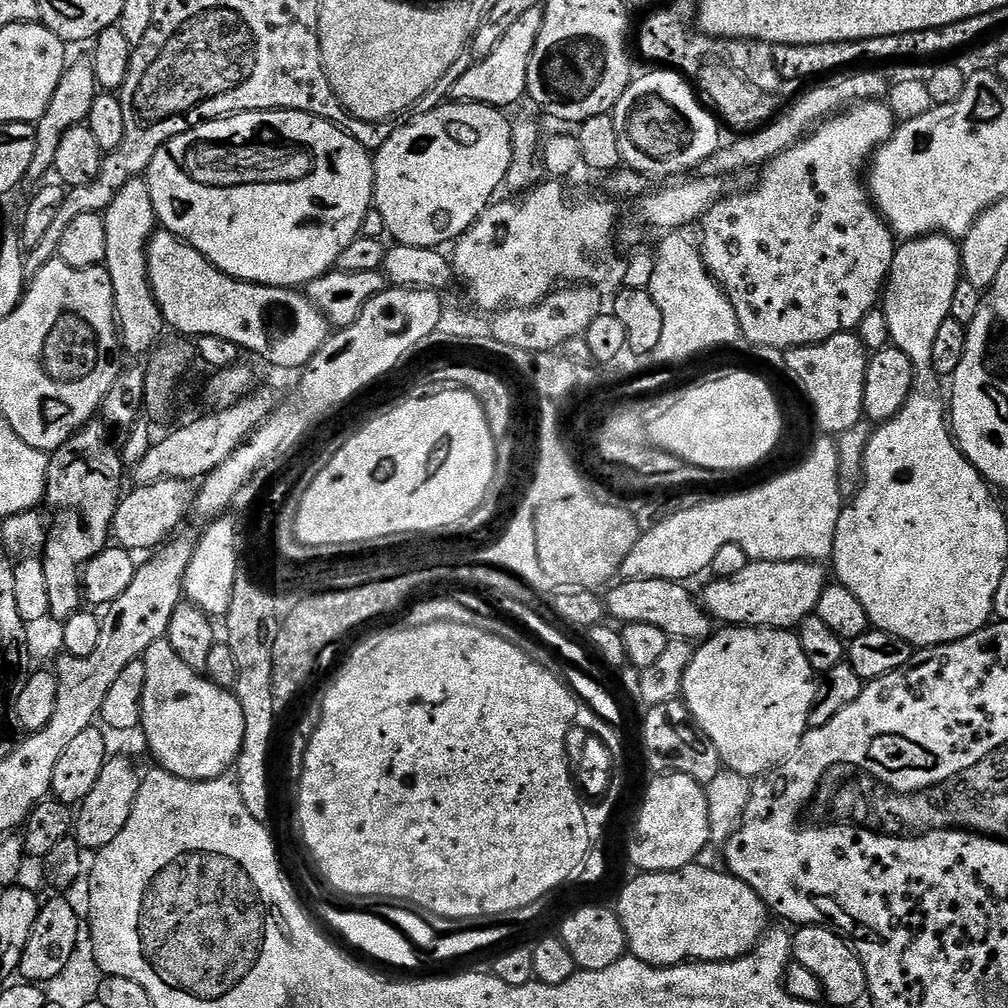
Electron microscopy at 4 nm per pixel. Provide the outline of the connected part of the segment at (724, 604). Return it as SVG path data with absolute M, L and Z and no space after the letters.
M753 560L734 578L713 579L704 588L702 603L713 621L742 628L795 629L815 613L826 586L819 563L811 560Z

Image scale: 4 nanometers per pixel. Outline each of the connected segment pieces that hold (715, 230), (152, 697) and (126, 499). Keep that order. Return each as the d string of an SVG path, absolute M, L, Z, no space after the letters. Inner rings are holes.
M869 100L857 104L832 119L824 121L811 134L804 137L778 158L763 165L759 173L760 181L756 184L756 192L744 192L741 196L725 195L724 199L712 207L704 215L702 227L704 227L704 244L699 245L704 264L708 267L708 273L714 277L720 289L728 295L728 300L734 306L734 314L738 314L738 326L740 335L745 341L749 340L756 348L807 348L810 344L820 344L826 338L830 338L839 332L856 332L860 327L862 318L870 314L881 303L882 293L888 278L888 271L894 262L894 254L898 247L897 237L888 226L888 221L876 211L871 195L862 179L862 173L869 167L870 161L876 152L887 144L888 139L898 127L898 121L893 112L888 109L887 103L880 100Z
M167 638L154 642L145 650L142 663L144 693L140 703L140 728L148 739L155 763L183 780L221 779L227 773L224 771L240 758L240 748L244 744L244 704L229 689L213 684L207 675L182 662Z
M159 480L153 484L133 487L133 492L129 496L127 493L116 506L116 517L113 518L111 527L115 543L129 550L155 549L163 545L183 522L184 515L192 504L192 488L191 483L183 480Z

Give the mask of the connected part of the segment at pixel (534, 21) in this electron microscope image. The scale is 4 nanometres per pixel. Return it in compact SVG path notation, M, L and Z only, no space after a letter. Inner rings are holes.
M543 7L530 10L522 14L510 30L494 46L494 50L488 56L483 57L473 68L468 68L452 84L453 101L462 104L485 104L491 108L508 110L511 104L522 101L528 94L528 75L530 74L530 60L534 54L534 46L538 42L538 34L542 34L542 22L544 21Z

